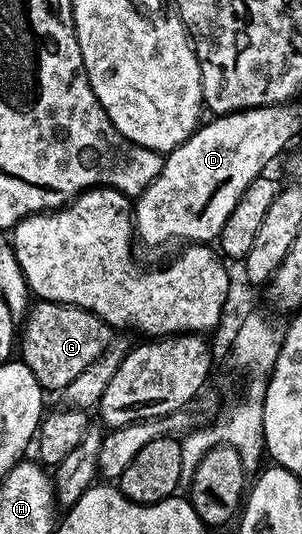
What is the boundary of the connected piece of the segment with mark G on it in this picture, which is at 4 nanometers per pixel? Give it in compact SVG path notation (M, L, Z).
M39 300L32 303L22 321L17 352L29 370L33 370L44 390L61 390L69 386L77 374L82 374L88 366L93 366L93 362L103 357L112 339L111 325L89 310L78 308L76 304L54 304L52 300Z

